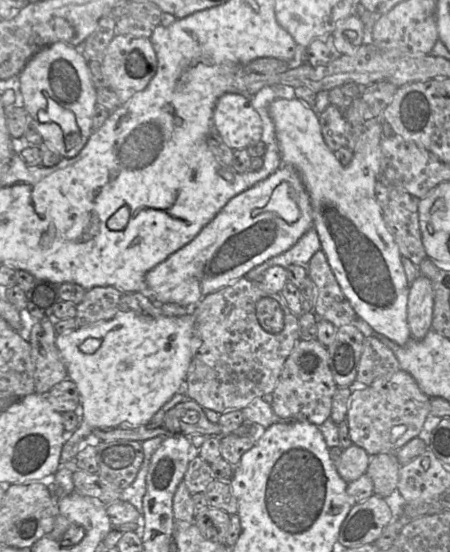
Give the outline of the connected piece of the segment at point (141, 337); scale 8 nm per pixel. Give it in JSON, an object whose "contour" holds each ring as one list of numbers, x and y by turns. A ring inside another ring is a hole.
{"contour":[[189,310,181,316,157,317,141,317,131,311,121,312,110,320,79,326,69,333,57,334,55,343,65,364,68,378,77,386,81,413,81,424,62,447,61,465,75,458,82,449,82,441,96,428,148,424,166,402,183,391,188,368,200,346,195,331,195,318],[87,338,97,338,101,342,99,349,92,354,85,354,80,349]]}

